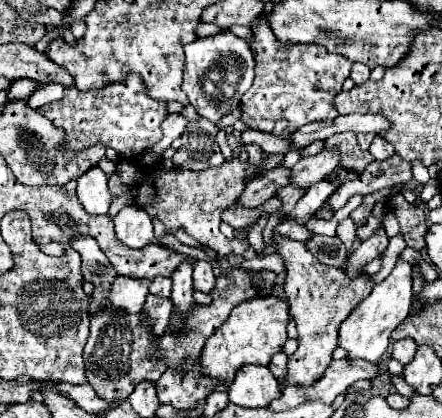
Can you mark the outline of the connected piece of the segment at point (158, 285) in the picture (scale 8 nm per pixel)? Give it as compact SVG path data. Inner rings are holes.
M152 279L150 293L158 297L170 297L172 291L172 279Z

